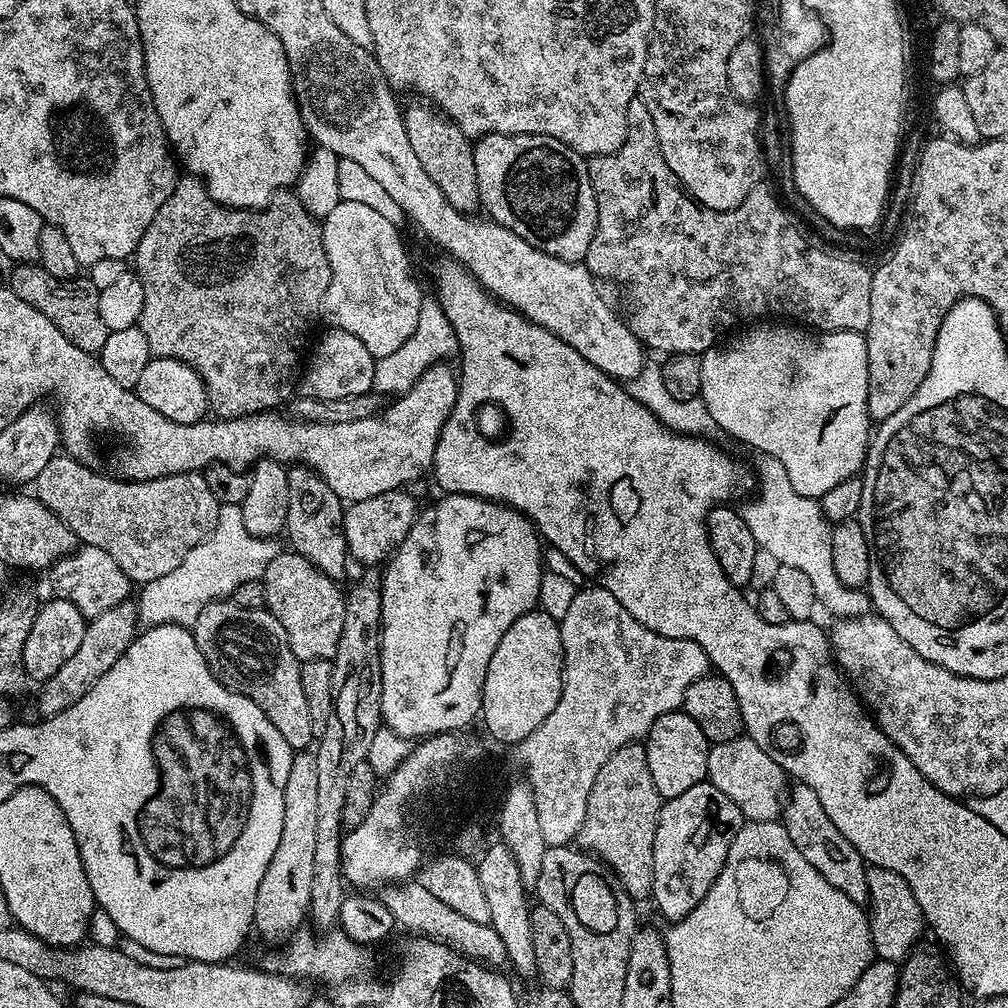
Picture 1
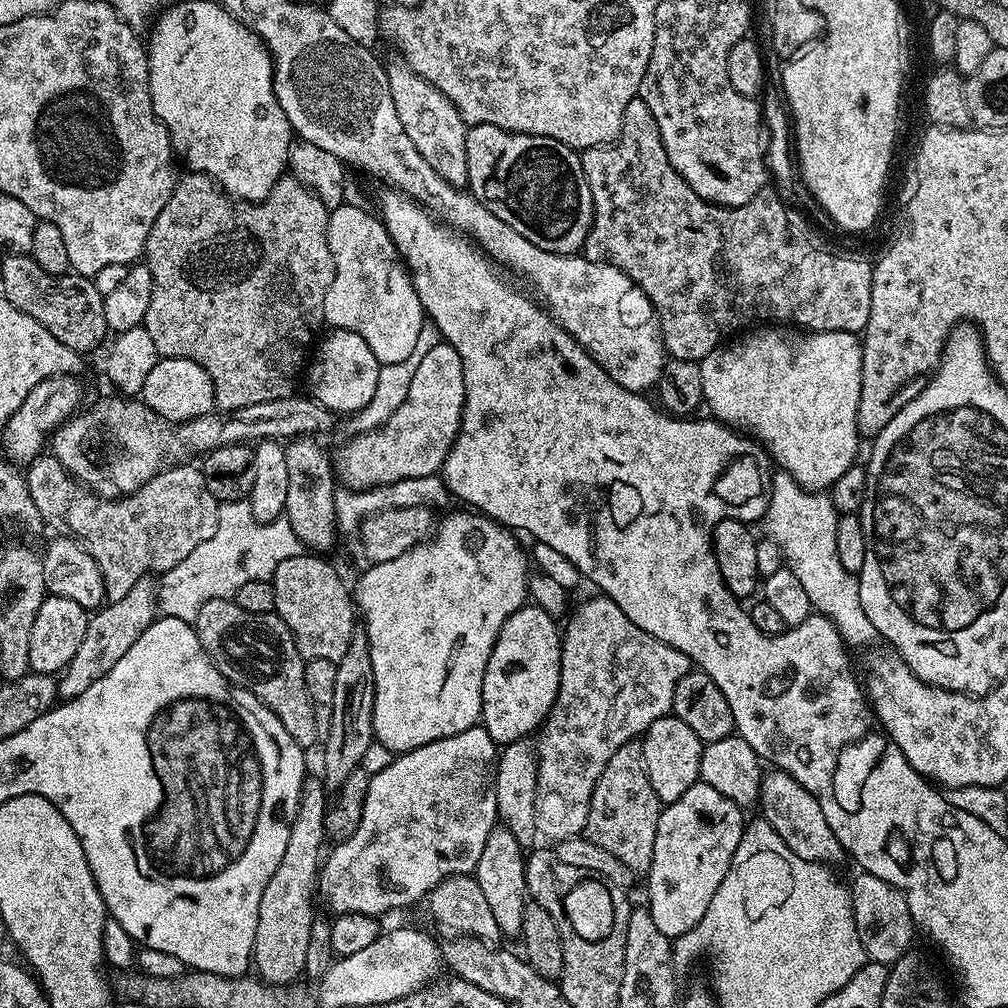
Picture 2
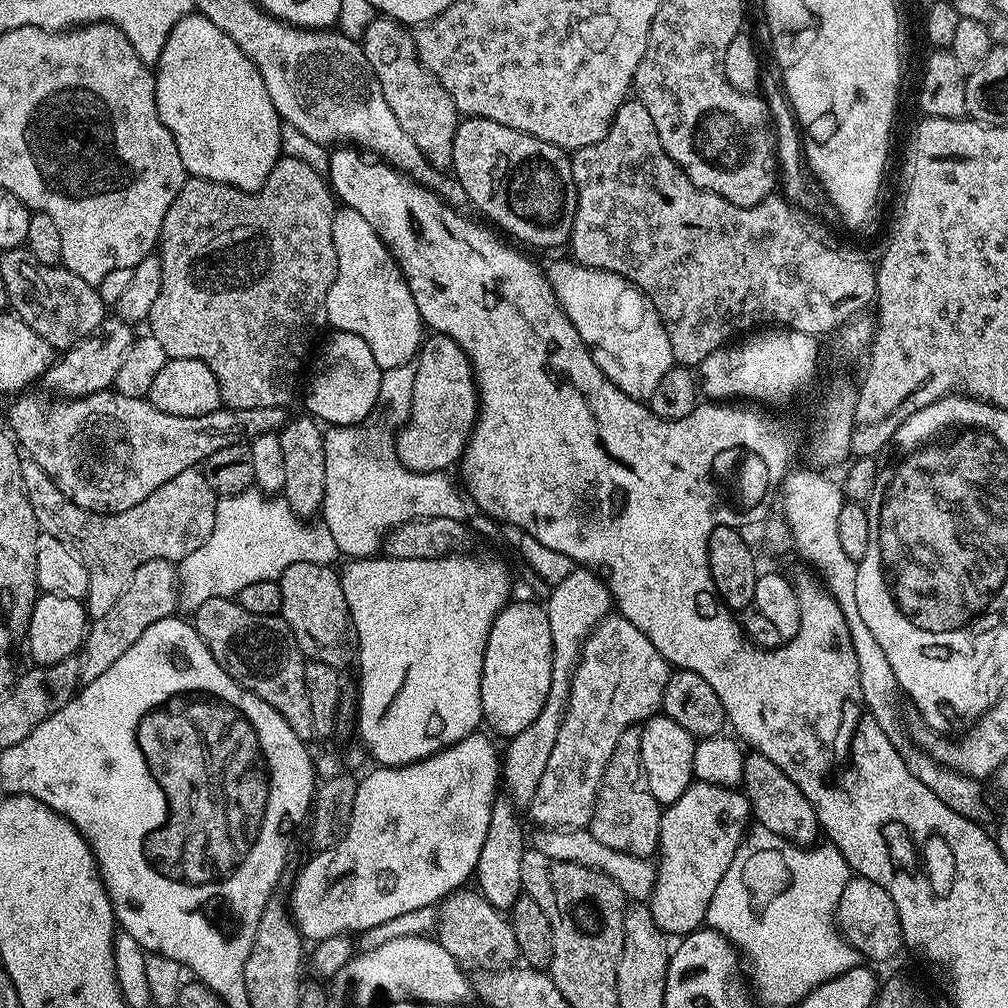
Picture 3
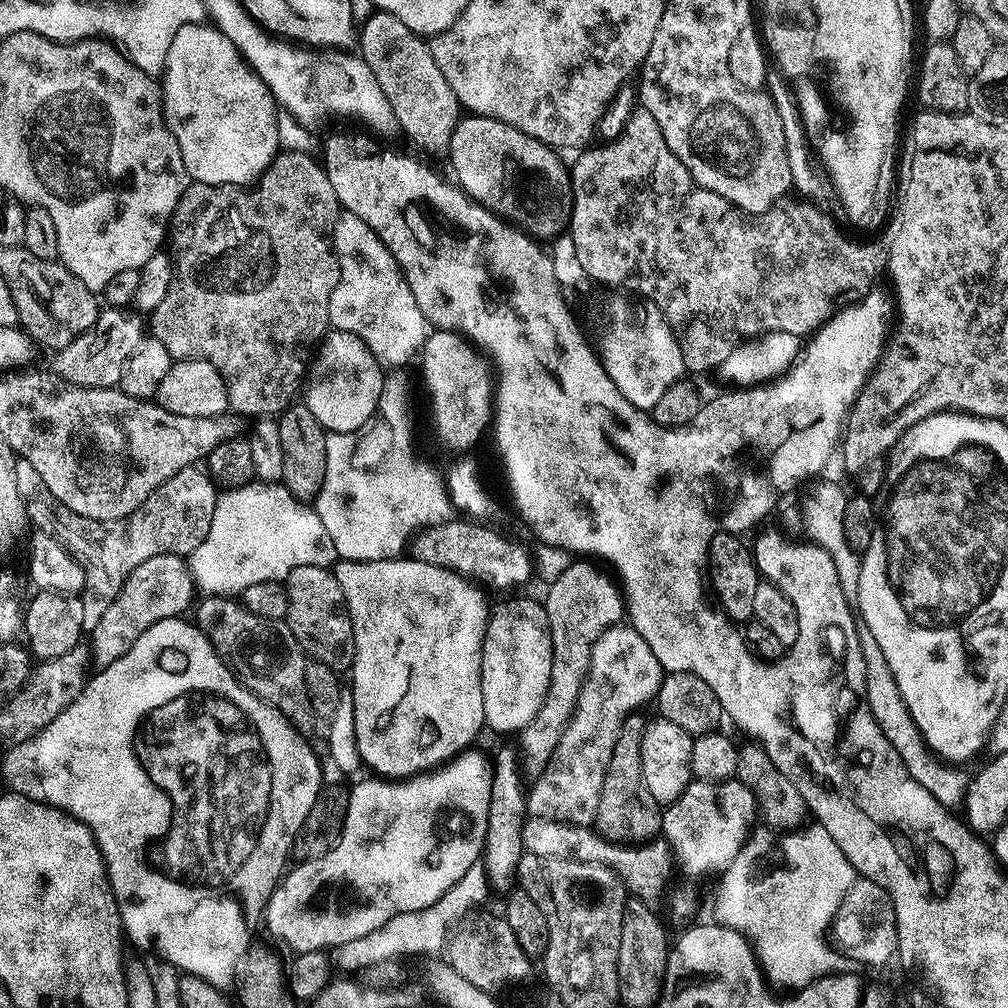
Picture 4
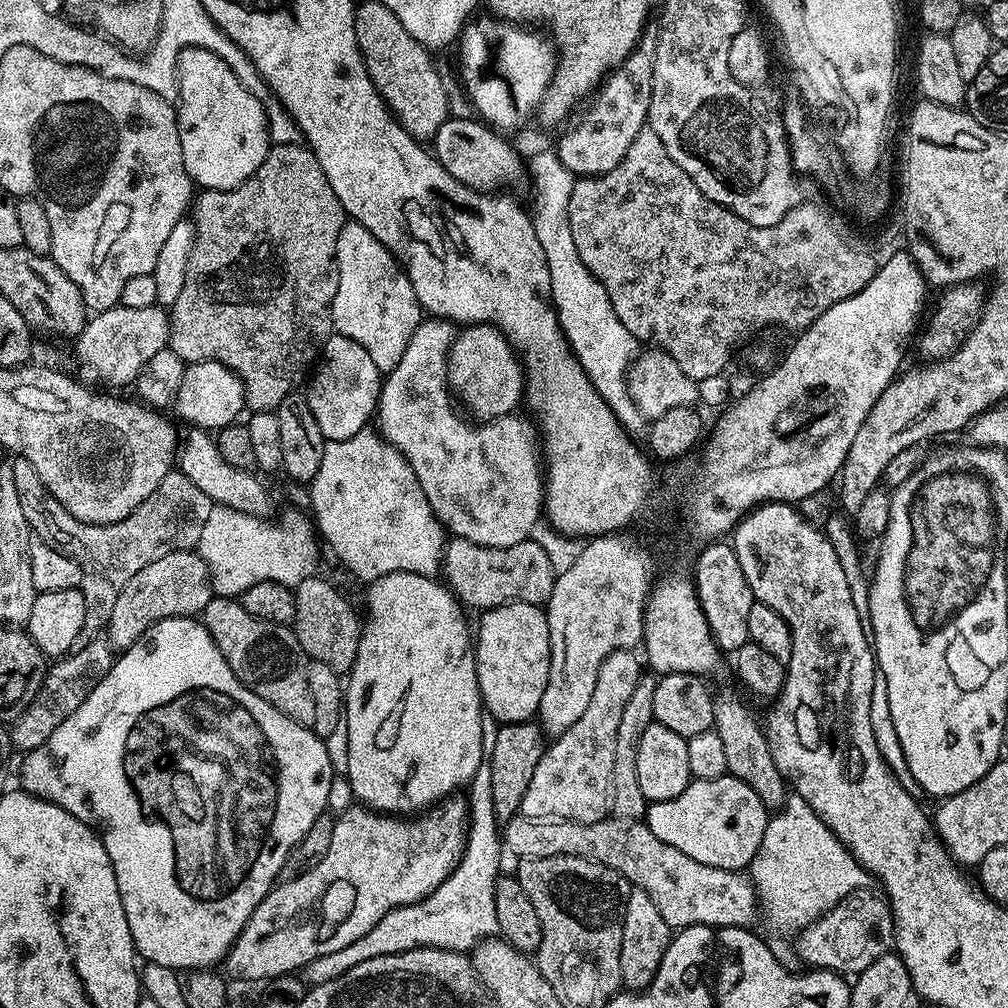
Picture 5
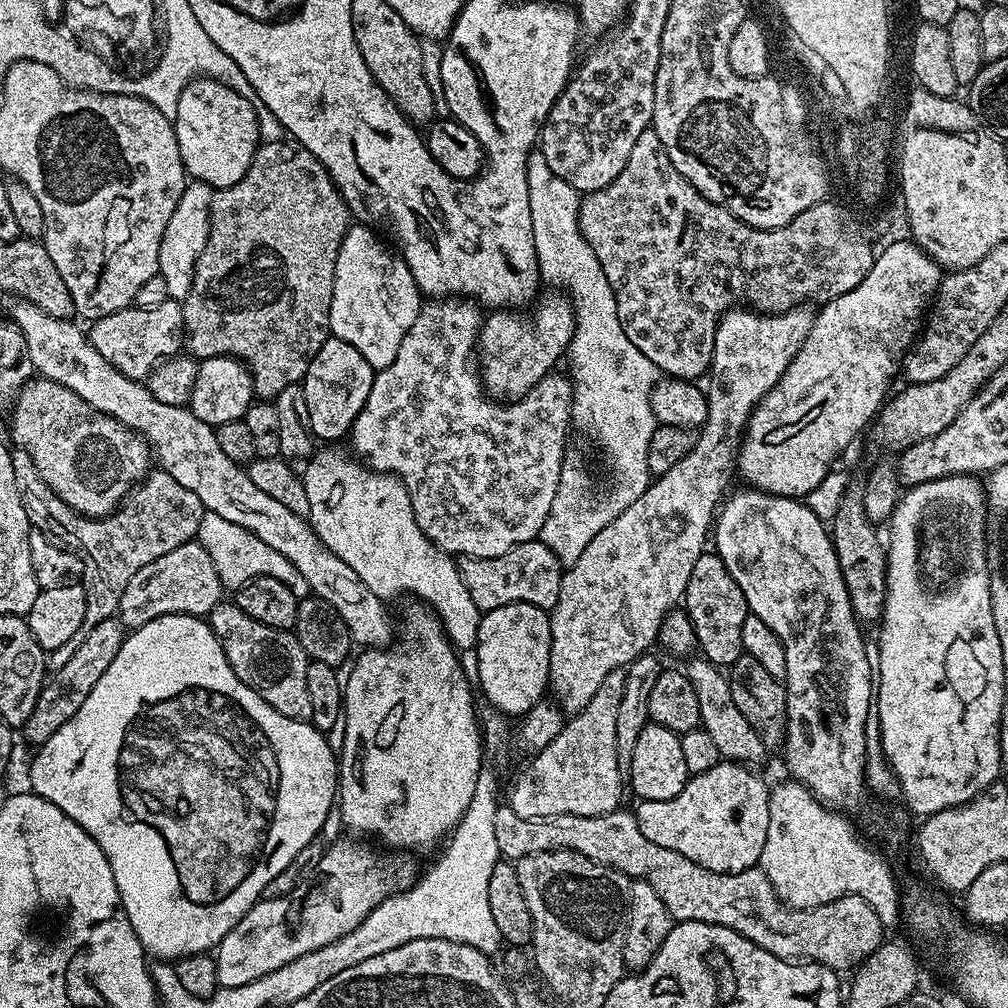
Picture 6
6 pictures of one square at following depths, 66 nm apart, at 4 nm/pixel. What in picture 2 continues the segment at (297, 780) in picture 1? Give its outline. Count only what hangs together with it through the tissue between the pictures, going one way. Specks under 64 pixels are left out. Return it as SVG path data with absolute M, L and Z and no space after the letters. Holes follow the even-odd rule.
M305 775L304 785L302 786L302 794L300 795L300 805L296 811L296 817L290 822L290 842L286 842L286 854L282 854L282 862L278 862L278 870L274 870L274 878L270 878L270 882L266 886L266 890L262 890L262 902L258 902L258 930L254 934L252 964L254 965L255 975L265 982L265 984L277 986L295 985L297 981L305 975L304 963L306 962L306 948L309 945L311 924L314 919L314 913L312 913L312 896L314 900L314 893L318 888L318 877L322 867L322 851L320 852L320 847L322 847L323 844L326 844L326 837L324 834L324 809L326 807L326 796L324 800L324 794L326 795L326 787L323 779L321 779L319 775Z

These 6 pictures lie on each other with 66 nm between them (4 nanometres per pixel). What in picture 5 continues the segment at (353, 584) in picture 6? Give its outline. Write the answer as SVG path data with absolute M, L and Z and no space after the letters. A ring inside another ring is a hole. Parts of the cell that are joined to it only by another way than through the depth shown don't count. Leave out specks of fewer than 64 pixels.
M192 428L189 433L185 440L183 437L182 447L178 452L179 472L190 478L190 482L194 482L194 486L198 486L212 500L213 505L224 504L228 508L251 516L267 517L267 512L272 508L272 500L268 497L263 482L259 480L261 477L230 466L230 462L226 462L226 458L218 454L215 439L205 429Z

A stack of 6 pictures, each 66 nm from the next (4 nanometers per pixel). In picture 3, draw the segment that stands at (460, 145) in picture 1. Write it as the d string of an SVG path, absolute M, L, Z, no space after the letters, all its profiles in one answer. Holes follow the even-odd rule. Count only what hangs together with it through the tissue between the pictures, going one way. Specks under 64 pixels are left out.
M375 18L364 34L362 45L398 125L410 134L429 163L447 169L452 163L456 126L462 117L436 75L420 63L413 33L396 20Z

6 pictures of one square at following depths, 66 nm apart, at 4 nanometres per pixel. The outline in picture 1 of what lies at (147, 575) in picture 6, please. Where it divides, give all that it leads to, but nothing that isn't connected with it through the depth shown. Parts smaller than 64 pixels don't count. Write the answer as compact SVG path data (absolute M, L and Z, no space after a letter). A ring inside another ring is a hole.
M125 602L106 610L106 614L98 614L91 617L84 625L82 642L78 645L78 651L58 669L58 674L54 674L49 680L43 681L40 688L40 716L47 718L74 706L78 698L82 698L122 658L122 654L132 644L138 635L138 608L131 602Z

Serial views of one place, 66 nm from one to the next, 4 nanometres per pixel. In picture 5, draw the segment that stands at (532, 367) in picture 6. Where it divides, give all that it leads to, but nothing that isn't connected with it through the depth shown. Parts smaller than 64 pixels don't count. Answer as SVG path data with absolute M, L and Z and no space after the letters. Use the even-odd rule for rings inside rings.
M469 324L457 331L456 341L448 352L448 383L453 393L458 394L459 403L480 422L515 413L526 396L526 372L521 357L495 324Z

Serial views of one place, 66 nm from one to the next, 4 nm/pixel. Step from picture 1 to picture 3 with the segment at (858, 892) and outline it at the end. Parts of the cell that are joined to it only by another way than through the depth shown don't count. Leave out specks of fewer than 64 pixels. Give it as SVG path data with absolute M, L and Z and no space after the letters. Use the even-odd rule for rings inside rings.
M748 754L744 758L744 779L742 791L748 798L748 806L756 824L766 826L766 830L774 830L784 840L790 840L801 846L812 846L817 843L816 836L821 835L820 823L811 802L798 790L770 758L759 754Z

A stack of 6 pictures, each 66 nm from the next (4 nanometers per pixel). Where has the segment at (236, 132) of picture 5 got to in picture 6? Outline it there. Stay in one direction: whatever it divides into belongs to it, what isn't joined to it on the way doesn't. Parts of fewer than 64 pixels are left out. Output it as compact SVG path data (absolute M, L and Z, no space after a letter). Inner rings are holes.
M207 78L191 80L178 98L174 117L185 173L192 180L209 184L213 190L234 186L246 174L262 143L256 110L253 101L242 98L242 94L222 82Z

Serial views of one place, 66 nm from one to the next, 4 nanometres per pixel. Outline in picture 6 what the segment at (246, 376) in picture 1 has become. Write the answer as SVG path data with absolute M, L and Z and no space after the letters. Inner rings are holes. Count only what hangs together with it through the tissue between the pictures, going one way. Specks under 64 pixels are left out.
M291 138L269 144L261 143L246 174L242 174L242 178L234 182L234 186L217 188L213 191L210 210L212 221L208 241L194 266L194 282L190 286L190 294L186 294L182 302L186 348L193 357L200 360L211 356L232 356L235 360L239 360L241 364L248 367L248 373L252 376L253 393L261 401L272 402L278 394L282 394L282 390L286 390L286 386L300 384L303 381L314 354L322 350L322 342L326 342L329 338L330 298L334 294L334 266L338 262L338 250L342 246L342 238L350 227L350 213L326 166L322 166L322 162L318 162L318 158L314 158L314 154L306 150L306 146Z

